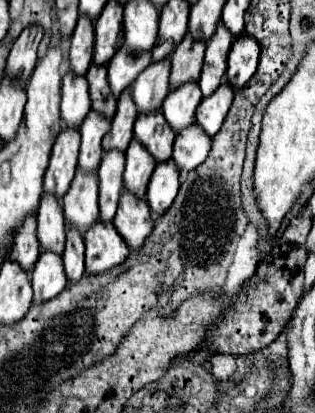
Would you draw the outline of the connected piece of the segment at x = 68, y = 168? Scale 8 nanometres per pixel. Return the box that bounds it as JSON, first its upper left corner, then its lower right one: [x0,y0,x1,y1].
[43,128,81,198]

